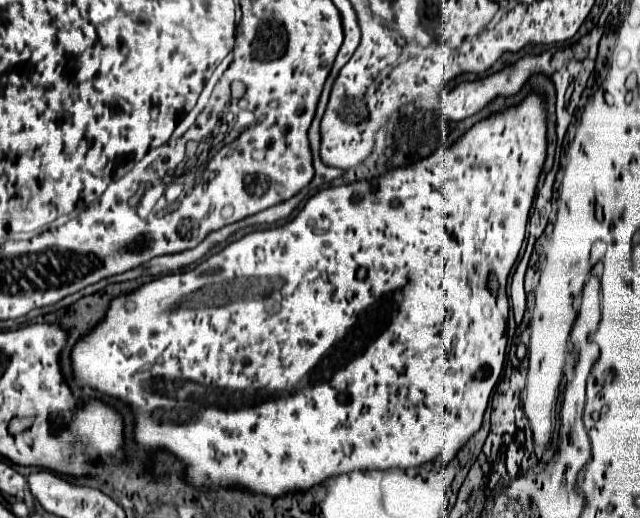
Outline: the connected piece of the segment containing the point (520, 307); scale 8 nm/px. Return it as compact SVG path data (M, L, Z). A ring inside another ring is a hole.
M529 244L523 254L522 259L515 268L515 274L511 278L511 288L509 288L509 296L511 296L511 308L513 308L513 316L517 325L523 320L523 312L525 312L525 290L523 290L523 276L527 270L530 257L533 251L533 245Z

